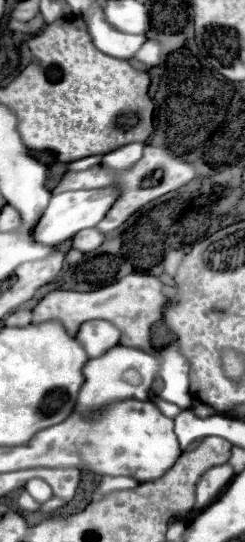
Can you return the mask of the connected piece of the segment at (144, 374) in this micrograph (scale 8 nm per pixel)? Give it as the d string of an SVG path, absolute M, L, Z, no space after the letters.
M172 342L170 346L162 348L156 356L118 344L110 348L106 354L88 360L84 364L82 374L84 374L84 384L78 392L76 406L74 406L74 412L78 414L92 414L100 408L106 408L114 402L122 402L128 398L146 400L154 376L160 376L164 380L164 388L160 392L162 400L178 404L180 408L188 408L192 402L192 396L188 392L188 360L178 352L178 342Z

